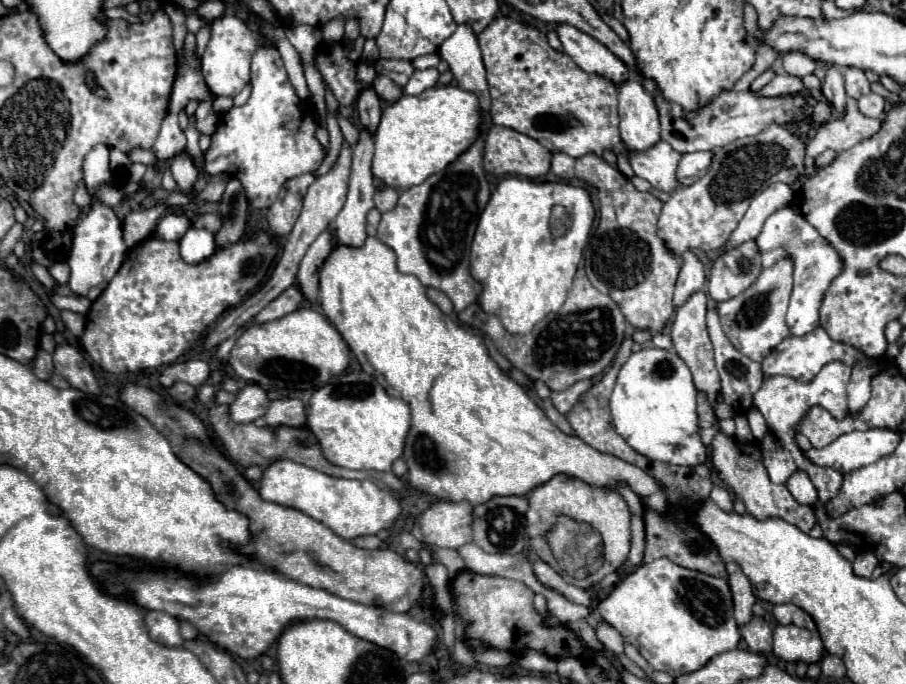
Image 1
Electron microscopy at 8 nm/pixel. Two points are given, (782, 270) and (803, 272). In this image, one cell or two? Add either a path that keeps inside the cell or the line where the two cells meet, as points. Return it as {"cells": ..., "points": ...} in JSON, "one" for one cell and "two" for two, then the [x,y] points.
{"cells":"two","points":[[763,267],[770,267],[779,259],[785,257],[793,258],[793,289],[788,310],[786,311],[786,326],[788,328]]}

